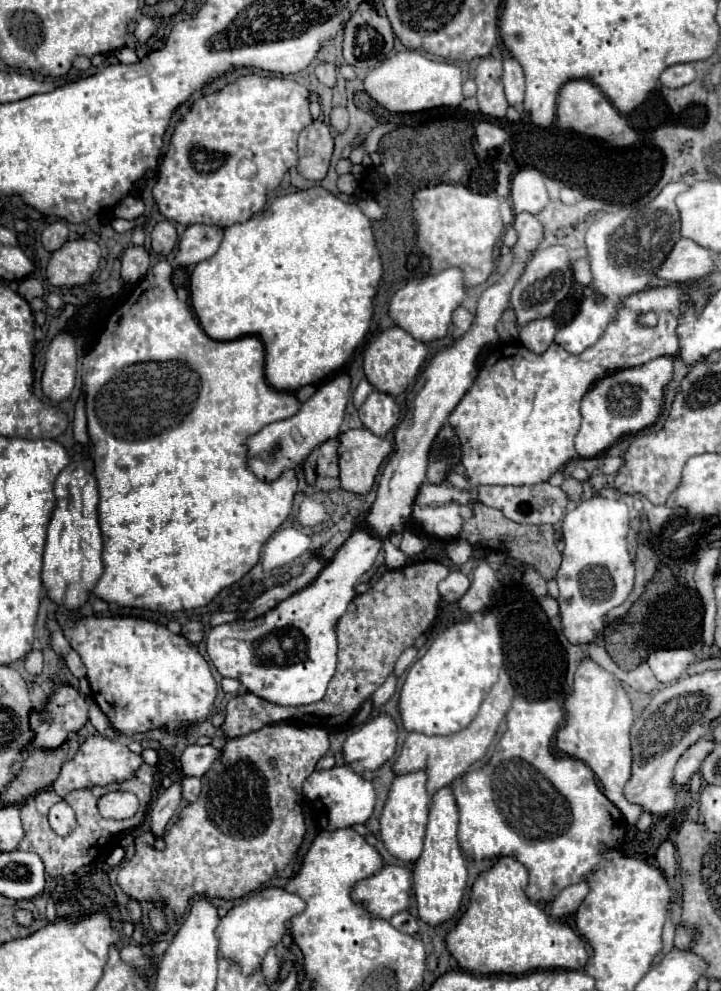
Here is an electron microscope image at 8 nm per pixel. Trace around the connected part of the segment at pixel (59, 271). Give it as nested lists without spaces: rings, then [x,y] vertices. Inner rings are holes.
[[[67,240],[51,254],[47,264],[47,278],[53,286],[85,284],[97,270],[101,248],[93,240]]]

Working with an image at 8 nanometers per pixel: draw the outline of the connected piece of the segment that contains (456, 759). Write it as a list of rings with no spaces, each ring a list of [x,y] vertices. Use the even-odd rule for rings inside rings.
[[[503,668],[501,674],[499,674],[497,684],[493,686],[493,690],[483,700],[477,718],[465,730],[449,734],[449,736],[425,736],[421,732],[411,732],[405,738],[401,754],[399,754],[399,758],[397,758],[395,766],[393,766],[395,774],[407,774],[407,772],[417,772],[417,770],[427,770],[427,774],[429,774],[427,792],[429,794],[433,794],[433,790],[439,790],[441,786],[447,786],[457,776],[465,774],[467,768],[473,762],[477,762],[477,760],[481,760],[485,756],[487,748],[491,746],[491,742],[493,742],[493,738],[497,734],[497,728],[499,728],[501,720],[505,718],[505,714],[507,714],[507,710],[511,706],[513,696],[515,696],[513,684],[509,682],[509,674]]]

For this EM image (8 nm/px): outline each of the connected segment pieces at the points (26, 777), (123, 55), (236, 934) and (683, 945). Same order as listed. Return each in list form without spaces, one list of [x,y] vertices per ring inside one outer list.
[[[71,736],[59,748],[51,748],[51,750],[33,748],[29,758],[25,760],[25,766],[21,768],[21,772],[15,776],[15,780],[3,792],[1,802],[19,804],[25,798],[29,798],[31,794],[51,788],[51,784],[59,776],[59,768],[63,766],[63,762],[73,758],[73,754],[77,752],[79,746],[81,746],[81,742],[75,736]]]
[[[121,46],[121,48],[117,48],[115,52],[115,58],[119,60],[119,62],[123,62],[123,64],[135,64],[139,58],[137,58],[137,54],[133,52],[133,50],[129,50],[127,46]]]
[[[279,886],[263,888],[261,892],[251,894],[241,904],[231,908],[227,916],[221,918],[221,924],[217,928],[217,936],[221,940],[219,956],[241,962],[241,966],[245,966],[245,970],[257,970],[257,966],[261,966],[267,950],[273,946],[279,946],[283,942],[283,936],[287,934],[287,926],[289,926],[287,922],[293,916],[301,914],[303,910],[305,910],[305,900]]]
[[[679,924],[677,930],[675,930],[675,948],[677,948],[677,950],[683,950],[683,952],[689,952],[695,934],[697,934],[697,932],[695,932],[693,928],[687,928],[687,926]]]

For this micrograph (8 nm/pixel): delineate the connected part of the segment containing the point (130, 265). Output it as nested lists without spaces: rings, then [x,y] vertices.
[[[129,246],[121,258],[121,278],[125,282],[139,282],[149,270],[149,254],[143,246]]]

